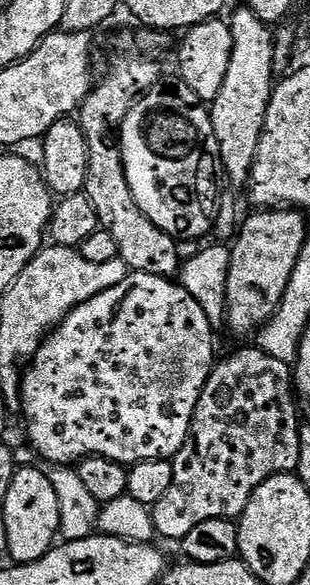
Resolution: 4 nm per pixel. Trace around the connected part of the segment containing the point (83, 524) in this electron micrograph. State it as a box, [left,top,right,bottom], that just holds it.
[49,465,157,543]

